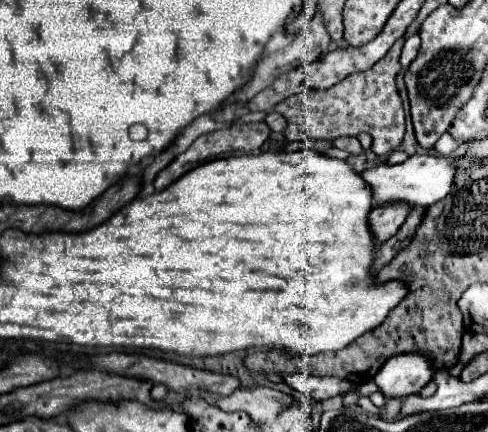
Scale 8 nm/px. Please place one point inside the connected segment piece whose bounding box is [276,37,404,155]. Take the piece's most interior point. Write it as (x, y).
(369, 101)

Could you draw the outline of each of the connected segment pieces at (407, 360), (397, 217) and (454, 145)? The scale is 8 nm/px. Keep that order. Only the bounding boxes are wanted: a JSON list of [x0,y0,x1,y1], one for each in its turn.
[[374,353,432,397],[368,203,410,245],[434,135,458,157]]

